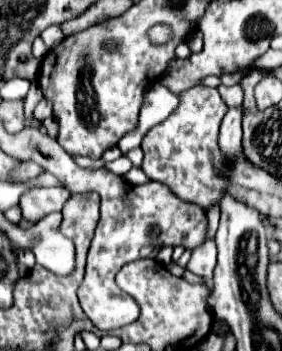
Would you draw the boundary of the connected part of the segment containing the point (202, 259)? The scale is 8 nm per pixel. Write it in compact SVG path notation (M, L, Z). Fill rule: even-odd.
M205 240L191 252L191 260L187 262L187 270L193 274L205 276L209 288L213 288L213 268L217 264L217 248L213 240Z

